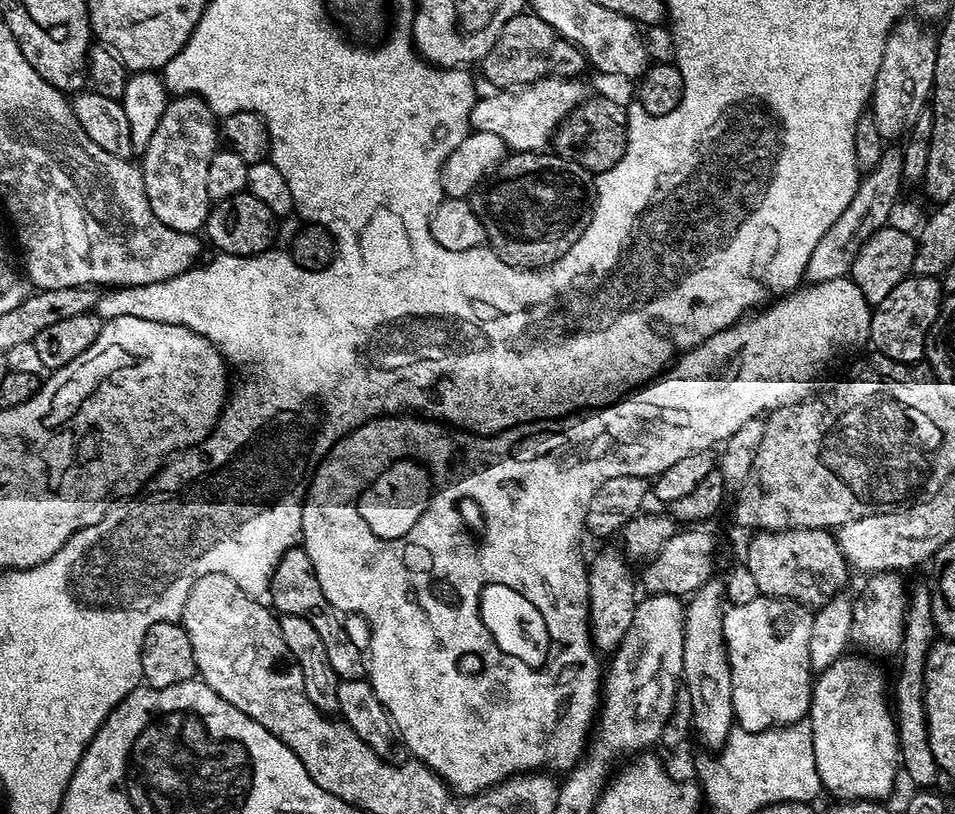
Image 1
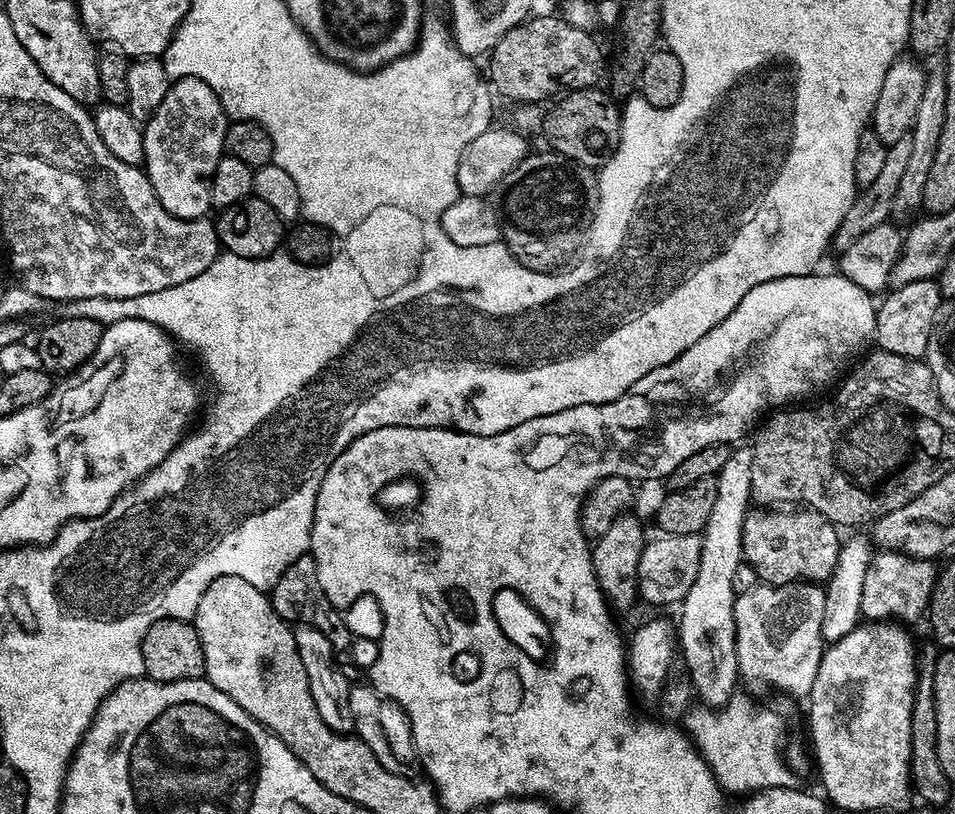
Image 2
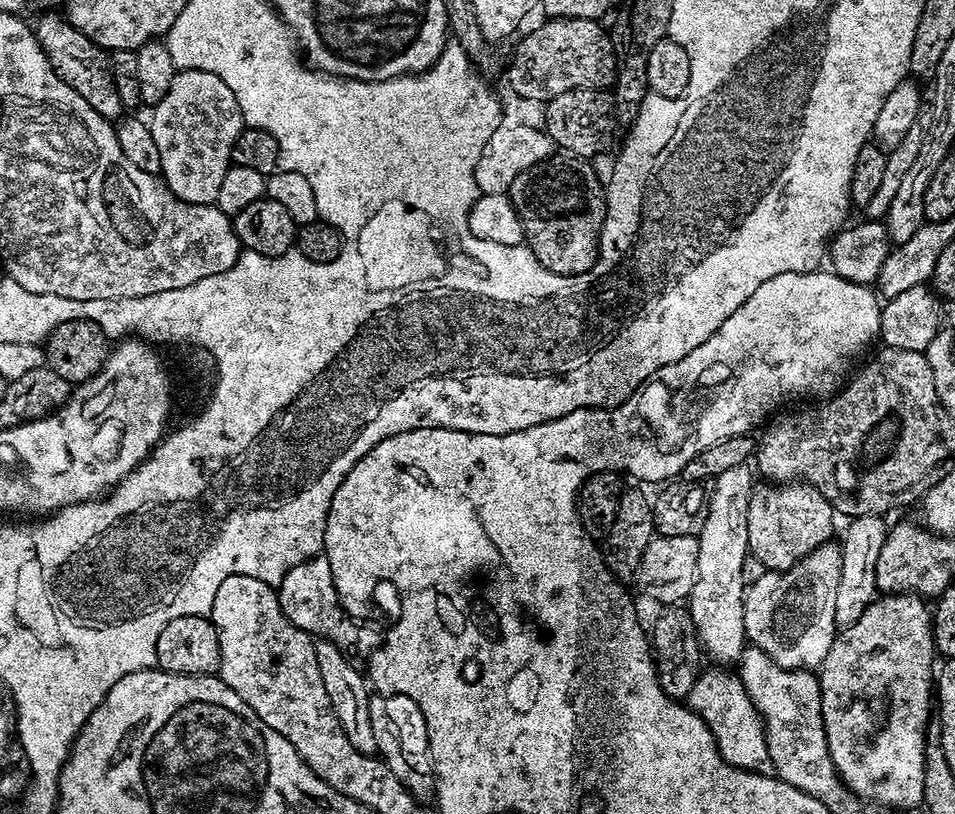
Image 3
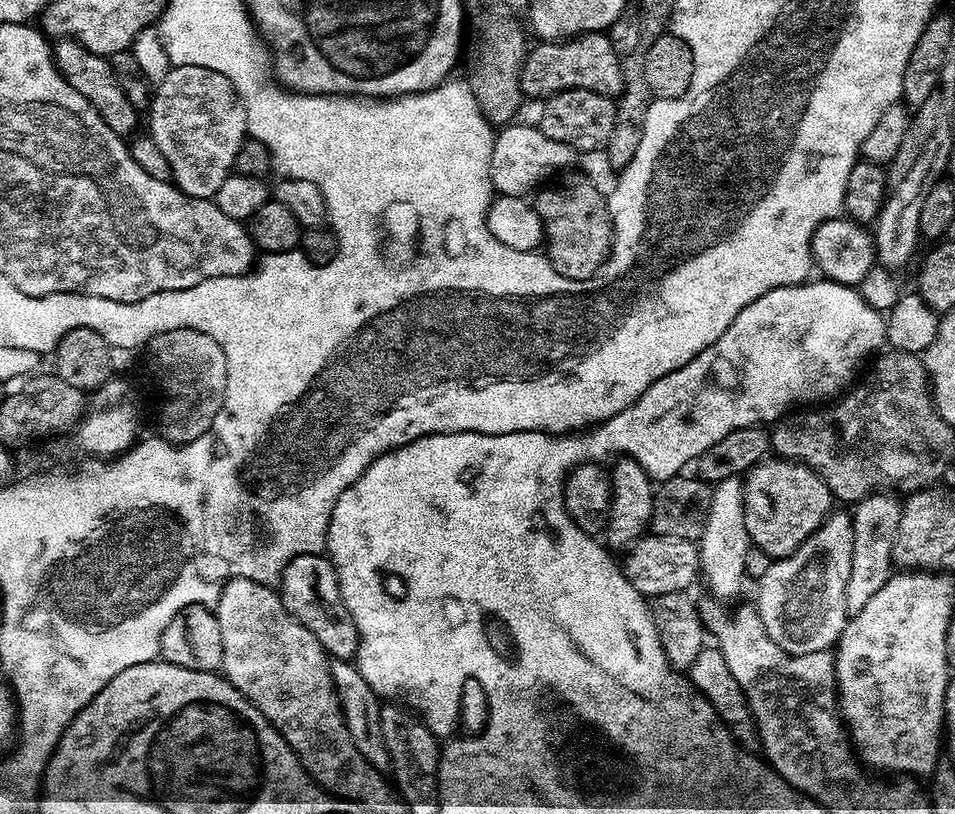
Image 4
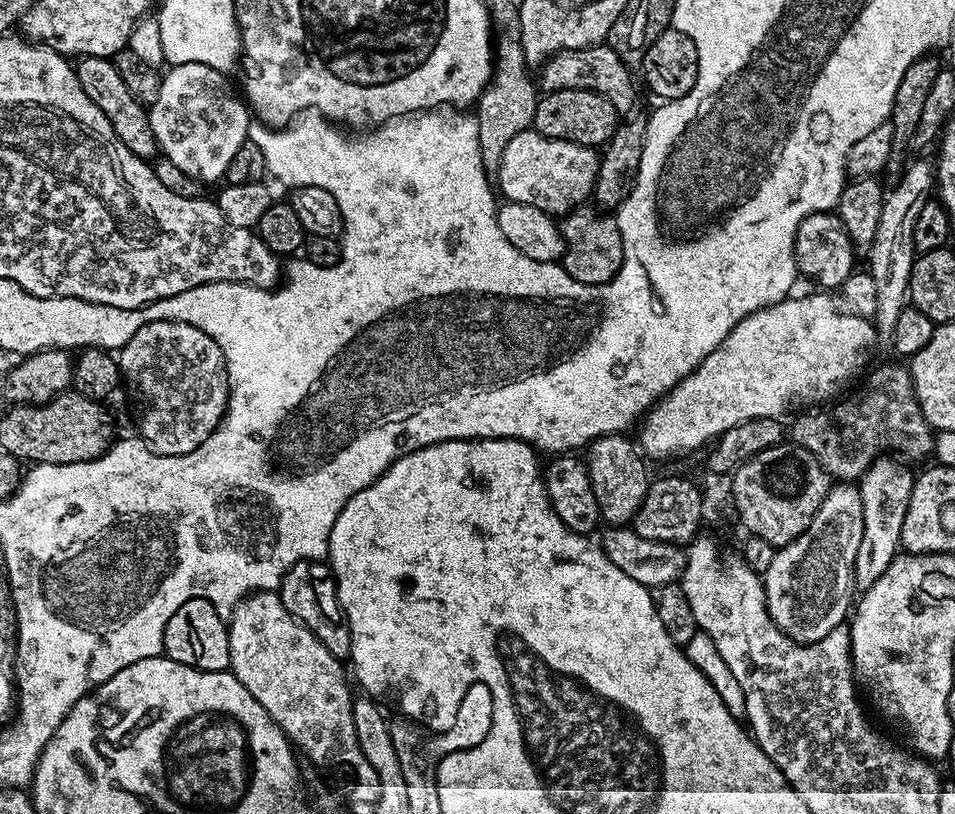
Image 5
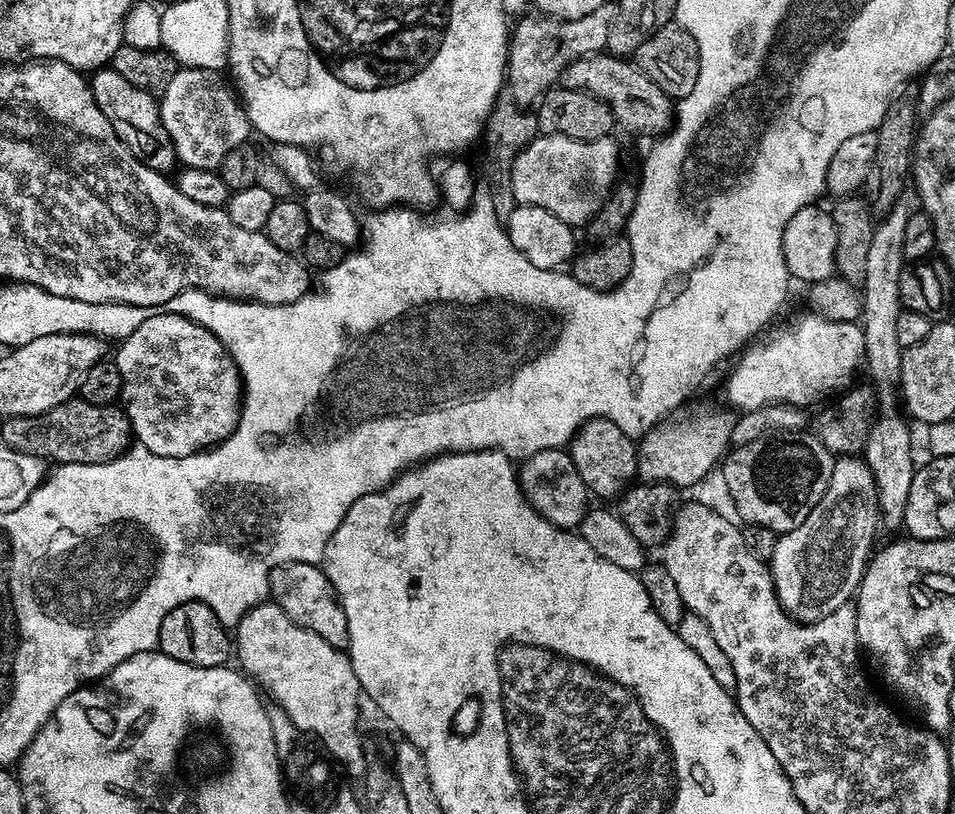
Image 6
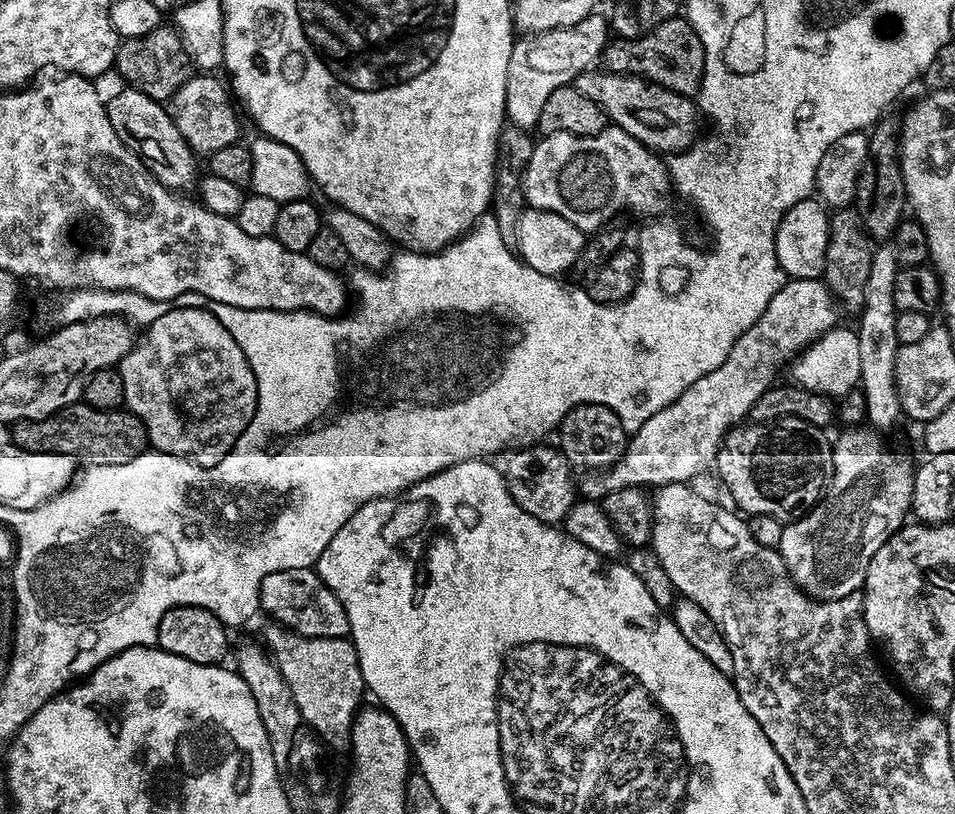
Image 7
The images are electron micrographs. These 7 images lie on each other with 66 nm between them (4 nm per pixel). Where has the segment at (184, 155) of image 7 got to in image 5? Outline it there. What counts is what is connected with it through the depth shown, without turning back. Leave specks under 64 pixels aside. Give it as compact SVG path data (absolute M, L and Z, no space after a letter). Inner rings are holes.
M81 56L75 65L76 77L79 85L86 92L86 96L106 118L114 128L115 136L124 146L140 159L151 159L153 153L157 153L158 147L149 124L147 109L141 101L136 100L133 93L126 86L124 79L118 74L115 63L102 56Z

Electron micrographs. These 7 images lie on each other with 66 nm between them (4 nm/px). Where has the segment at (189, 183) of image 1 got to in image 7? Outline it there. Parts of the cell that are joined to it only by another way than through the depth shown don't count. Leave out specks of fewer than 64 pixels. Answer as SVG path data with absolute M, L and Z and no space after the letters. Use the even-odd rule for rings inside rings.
M196 74L189 77L172 99L172 115L183 138L197 155L211 156L216 151L239 141L240 124L232 106L233 99L227 87L212 74Z

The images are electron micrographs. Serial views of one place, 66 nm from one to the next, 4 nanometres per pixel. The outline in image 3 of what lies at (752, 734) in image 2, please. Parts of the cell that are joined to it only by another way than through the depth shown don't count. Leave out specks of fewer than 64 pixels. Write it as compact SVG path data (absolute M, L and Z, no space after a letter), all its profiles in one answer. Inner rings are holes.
M712 666L709 672L701 671L687 696L687 707L697 712L706 722L710 734L716 740L716 749L727 764L744 768L748 772L763 773L770 764L764 737L764 721L750 702L739 675L730 676L726 672L729 671L720 666Z

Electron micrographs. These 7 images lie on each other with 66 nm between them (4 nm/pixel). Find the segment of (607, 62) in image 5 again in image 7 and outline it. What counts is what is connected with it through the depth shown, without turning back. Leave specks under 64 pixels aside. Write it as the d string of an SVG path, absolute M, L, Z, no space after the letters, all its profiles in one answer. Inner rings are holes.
M589 70L576 77L574 87L578 94L583 94L585 98L590 98L590 102L597 104L615 127L626 130L626 134L657 154L683 152L696 143L698 108L689 97L679 96L677 92L662 88L643 76L633 76L627 72L596 71Z

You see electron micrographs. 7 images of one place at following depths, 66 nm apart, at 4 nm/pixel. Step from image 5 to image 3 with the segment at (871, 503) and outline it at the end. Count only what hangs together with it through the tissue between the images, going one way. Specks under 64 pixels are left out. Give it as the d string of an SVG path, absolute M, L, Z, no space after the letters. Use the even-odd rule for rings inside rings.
M858 516L847 521L844 540L839 541L842 554L842 574L838 578L838 590L834 594L834 618L840 628L848 628L867 610L877 595L876 571L878 554L888 537L889 525L884 516Z

